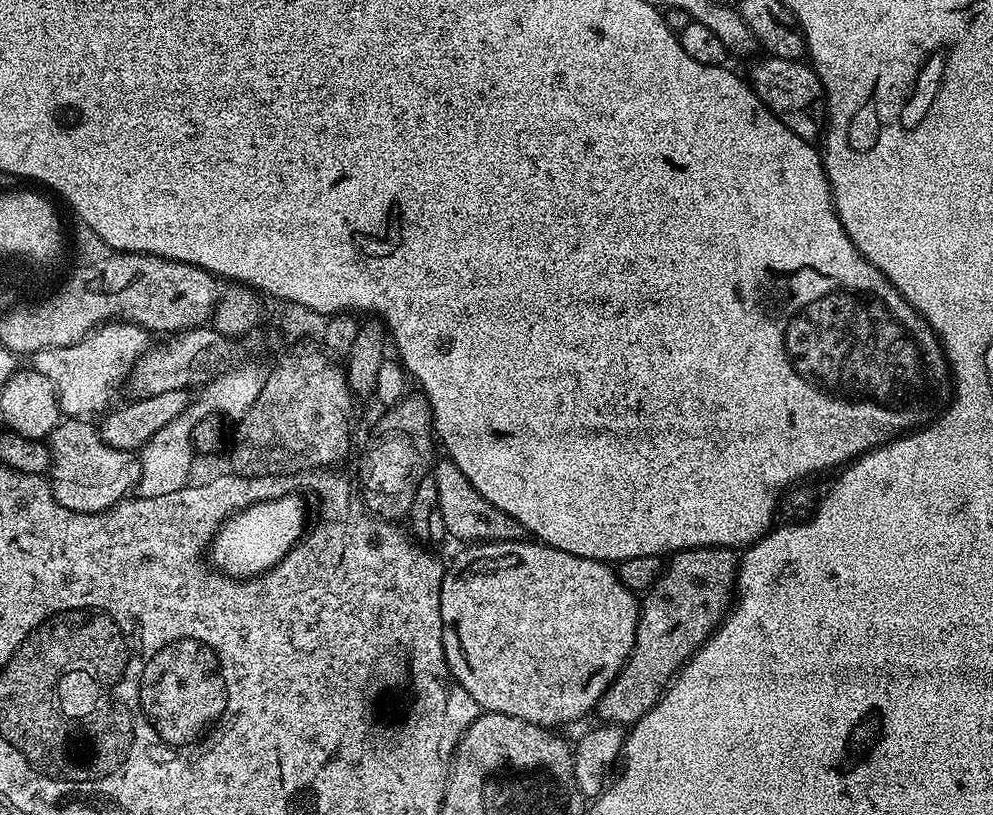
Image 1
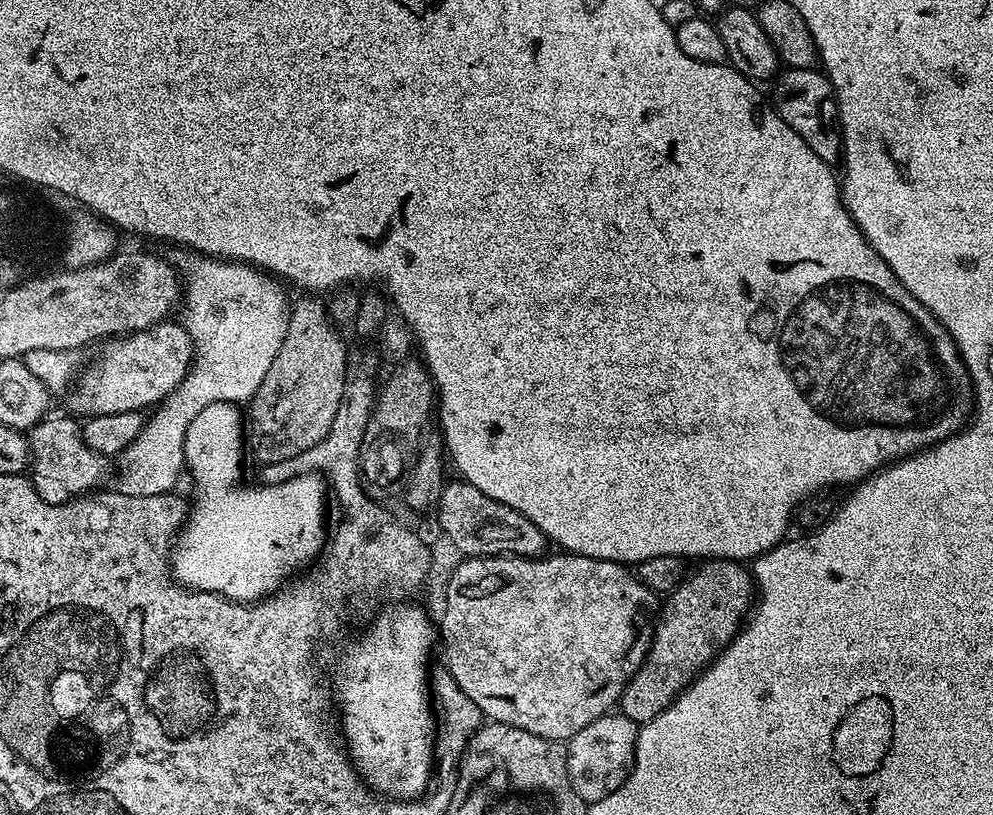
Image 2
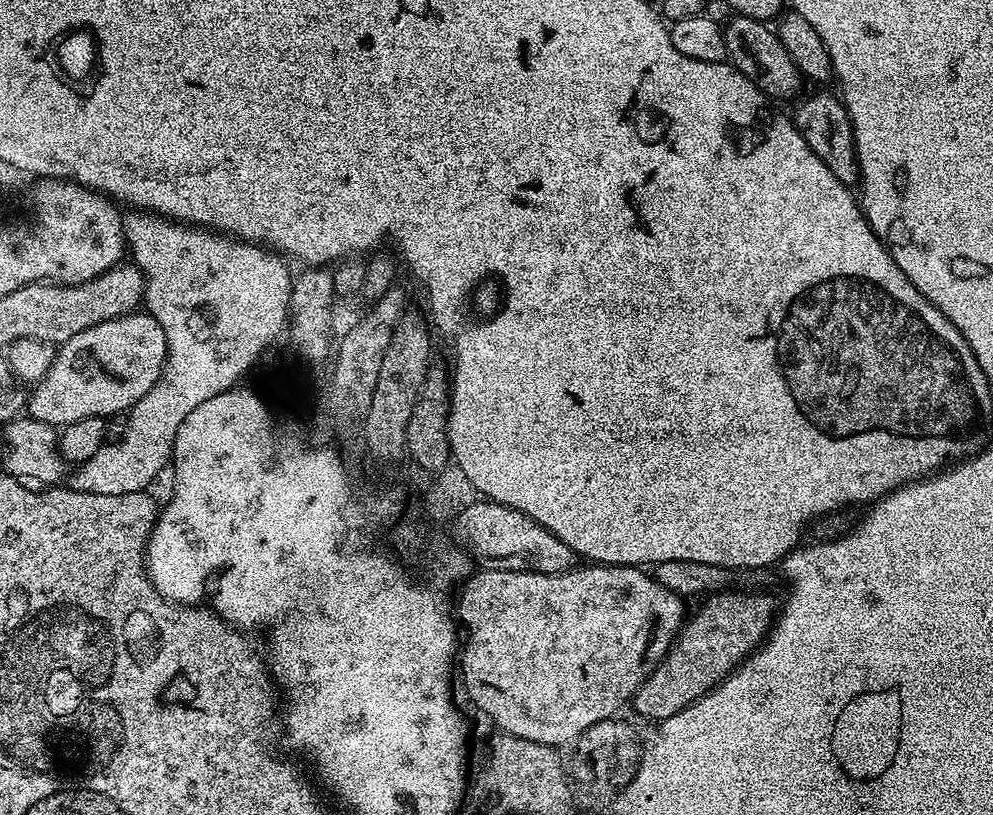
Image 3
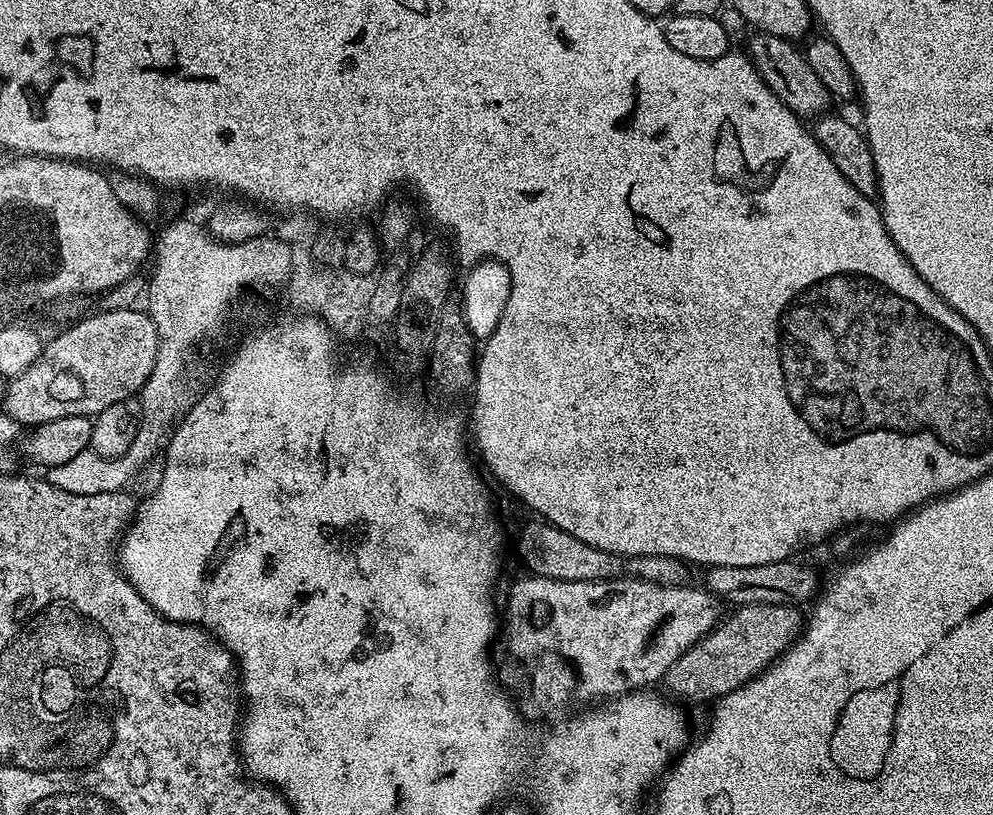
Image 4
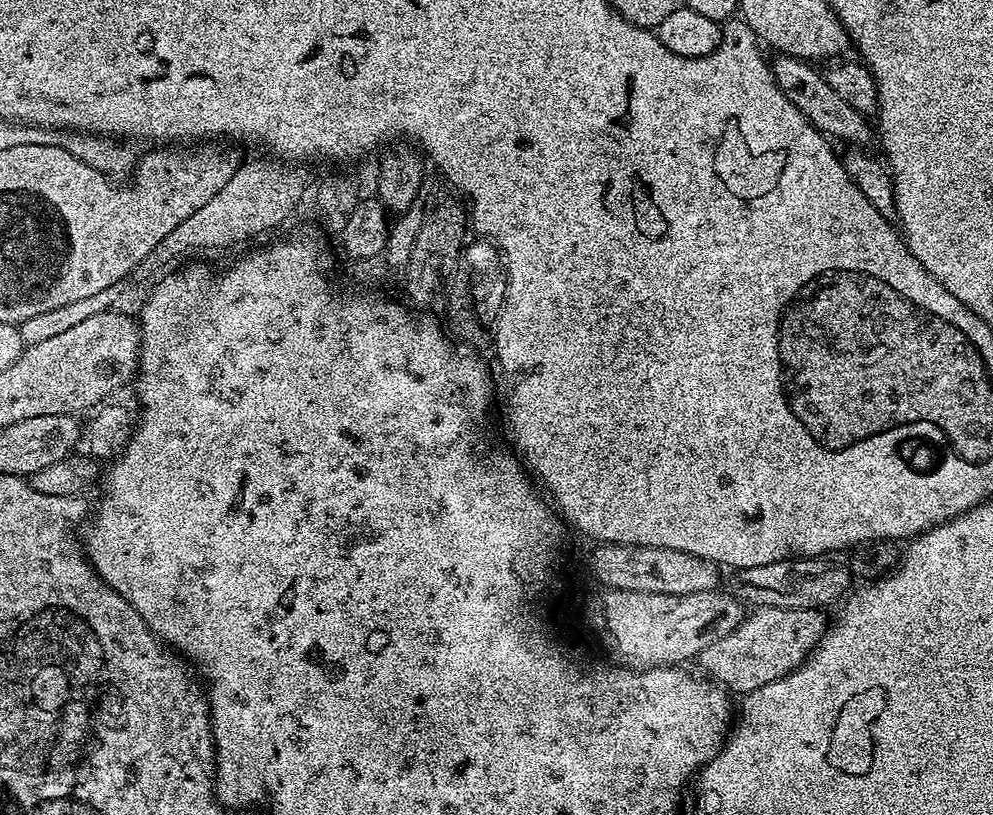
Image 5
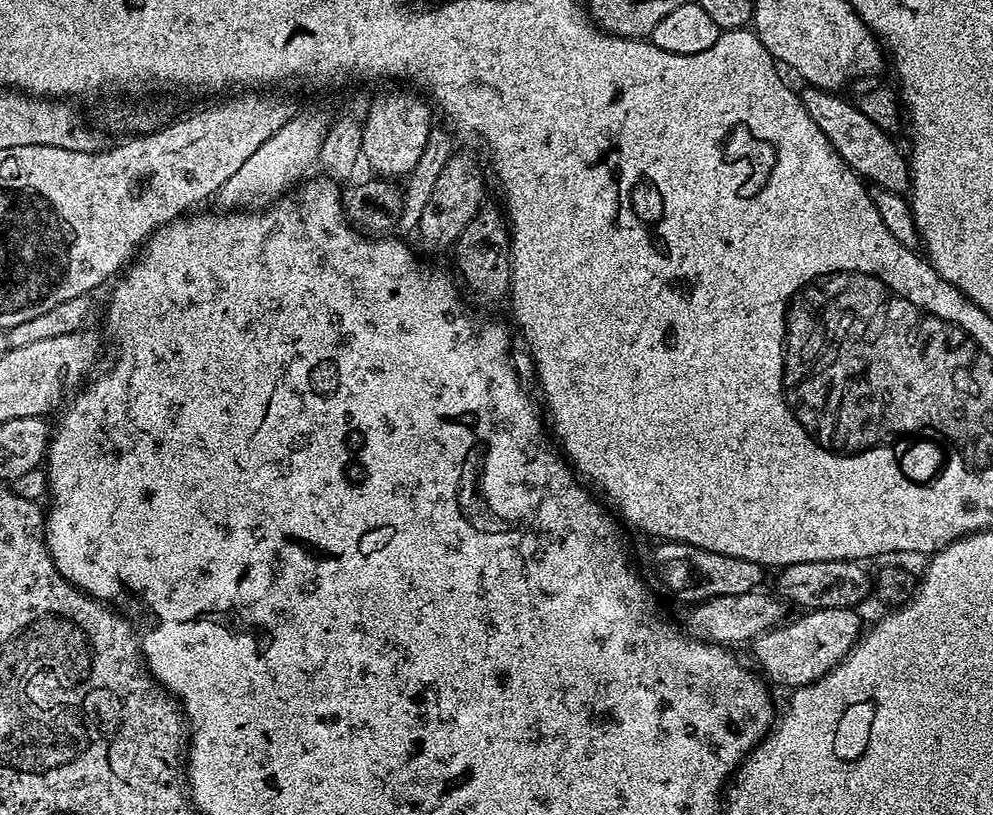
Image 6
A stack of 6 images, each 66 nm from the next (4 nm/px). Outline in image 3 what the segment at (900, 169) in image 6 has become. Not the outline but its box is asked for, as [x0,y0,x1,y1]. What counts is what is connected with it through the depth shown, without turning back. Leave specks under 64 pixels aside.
[723,14,802,97]

